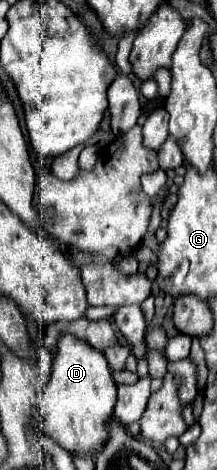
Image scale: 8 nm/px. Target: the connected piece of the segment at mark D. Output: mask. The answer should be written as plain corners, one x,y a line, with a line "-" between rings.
61,334
51,362
51,378
35,410
37,428
61,448
77,454
93,454
105,442
105,422
113,414
117,384
111,376
107,358
73,334

